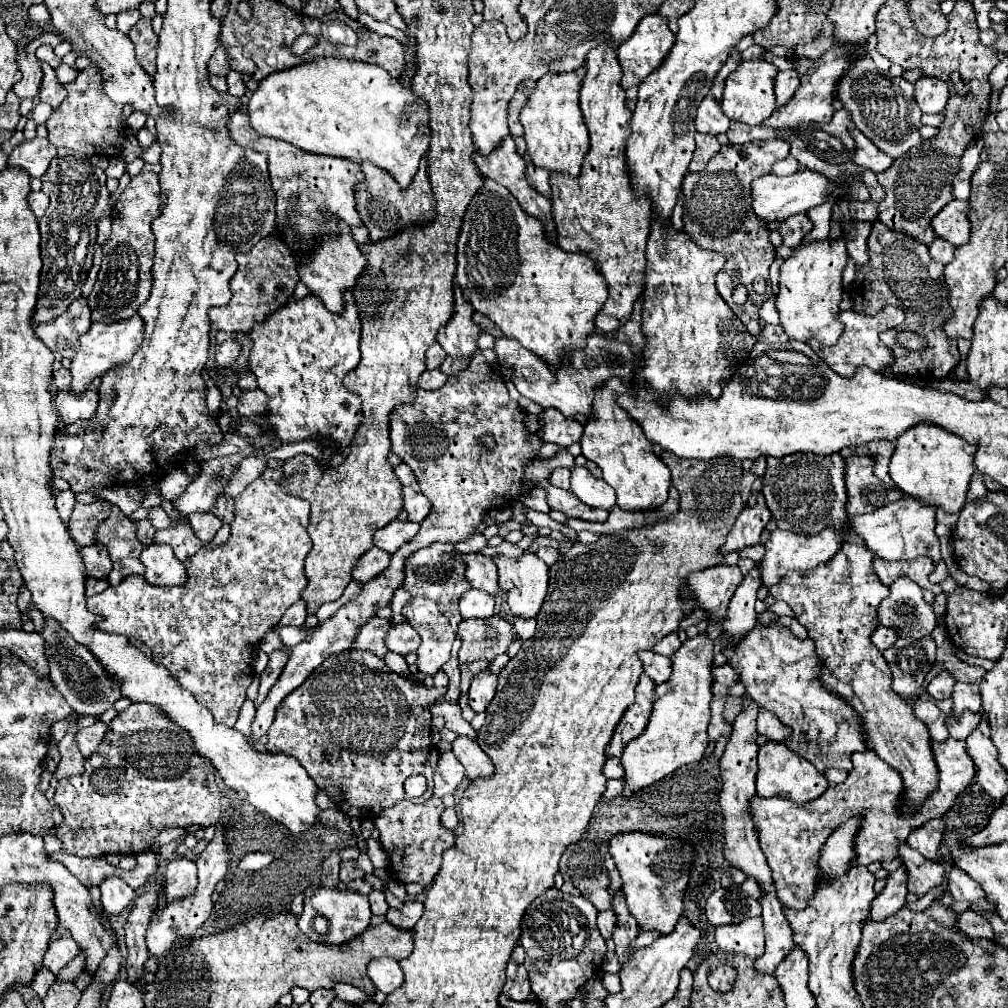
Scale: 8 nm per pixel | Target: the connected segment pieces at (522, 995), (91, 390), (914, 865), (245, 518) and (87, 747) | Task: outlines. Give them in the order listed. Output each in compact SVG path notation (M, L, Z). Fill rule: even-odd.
M517 946L511 954L511 960L507 962L507 982L501 990L505 996L517 1002L525 1002L531 994L531 982L529 982L527 968L523 964L523 958L525 958L525 950Z
M93 382L79 396L73 394L71 390L61 390L59 412L61 412L61 420L65 424L77 422L77 420L87 420L89 416L95 414L97 402L99 402L99 390L97 390L97 386L99 386L99 382Z
M901 844L899 856L903 860L903 866L909 872L909 892L915 896L925 896L931 888L937 888L945 880L945 866L939 862L929 862L923 858L917 850L913 850L909 844Z
M267 468L259 478L255 478L237 498L235 498L235 522L231 524L231 536L229 540L219 546L219 548L201 548L187 564L187 584L185 586L153 586L149 582L145 582L143 576L127 576L125 580L121 580L119 586L109 586L105 592L101 594L95 594L91 598L87 598L87 608L99 616L103 616L103 620L97 624L97 630L101 632L109 632L109 634L123 634L127 638L137 638L137 640L143 640L151 652L153 652L153 662L161 662L161 666L165 666L173 678L177 678L177 682L181 682L181 686L185 686L185 690L191 690L193 696L197 696L197 702L201 702L201 706L209 708L209 712L213 714L215 722L221 722L225 726L233 726L237 716L239 716L239 710L247 698L247 688L251 684L251 656L253 656L253 650L255 646L261 642L261 638L277 626L277 622L281 620L281 616L285 614L285 610L295 604L297 600L301 600L301 594L307 586L307 578L305 578L305 570L303 570L303 562L305 562L305 556L309 554L311 550L311 538L307 534L307 526L309 526L309 502L301 500L301 498L295 498L291 494L285 494L281 490L281 468Z
M97 722L95 726L89 726L89 728L83 728L79 734L77 734L77 744L79 744L79 750L83 754L83 758L89 758L97 746L101 744L101 740L105 738L107 734L107 724L105 722Z

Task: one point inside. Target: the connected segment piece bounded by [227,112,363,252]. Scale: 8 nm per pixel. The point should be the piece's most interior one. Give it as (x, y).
(304, 183)

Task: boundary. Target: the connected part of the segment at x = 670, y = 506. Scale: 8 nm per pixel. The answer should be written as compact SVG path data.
M671 485L669 488L669 497L664 504L664 510L657 510L657 513L655 515L657 515L658 519L663 519L664 515L665 520L669 517L668 515L673 515L677 513L678 510L679 510L679 494L675 487Z

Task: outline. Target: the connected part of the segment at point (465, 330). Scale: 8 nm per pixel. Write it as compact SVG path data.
M455 286L455 314L437 334L437 342L447 354L471 358L477 352L477 338L481 336L481 328L473 322L473 312L473 306L465 302L461 290Z

